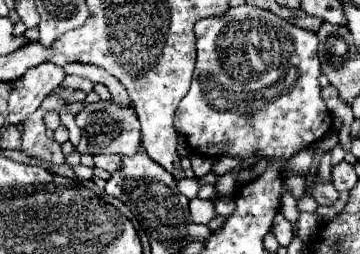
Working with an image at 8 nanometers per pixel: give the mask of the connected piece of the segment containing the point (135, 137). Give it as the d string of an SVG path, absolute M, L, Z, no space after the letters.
M84 101L84 107L76 113L76 123L82 129L82 139L78 143L80 153L100 155L100 153L116 153L116 155L134 155L140 151L140 121L134 107L120 107L110 101Z

